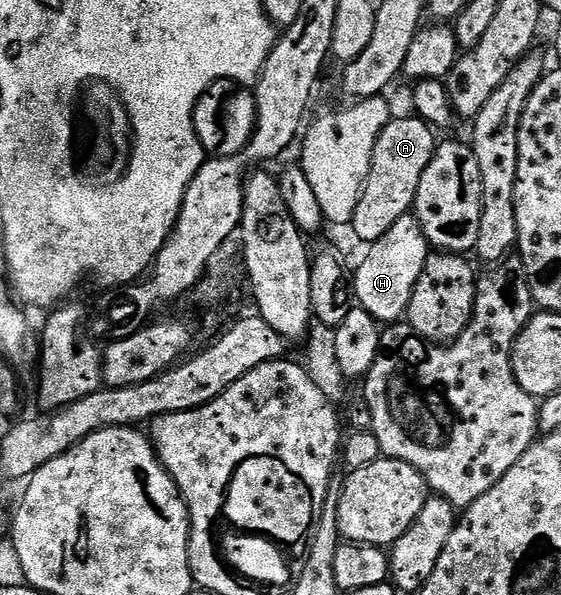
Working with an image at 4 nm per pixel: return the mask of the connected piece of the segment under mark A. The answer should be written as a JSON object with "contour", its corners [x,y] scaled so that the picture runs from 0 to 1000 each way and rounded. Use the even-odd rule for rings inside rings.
{"contour":[[[706,195],[688,208],[688,215],[674,229],[674,242],[667,242],[660,289],[649,304],[638,350],[631,350],[626,371],[645,403],[658,410],[670,407],[740,348],[745,309],[752,309],[752,289],[759,289],[781,244],[781,232],[775,229],[779,230],[772,213],[743,195]]]}

